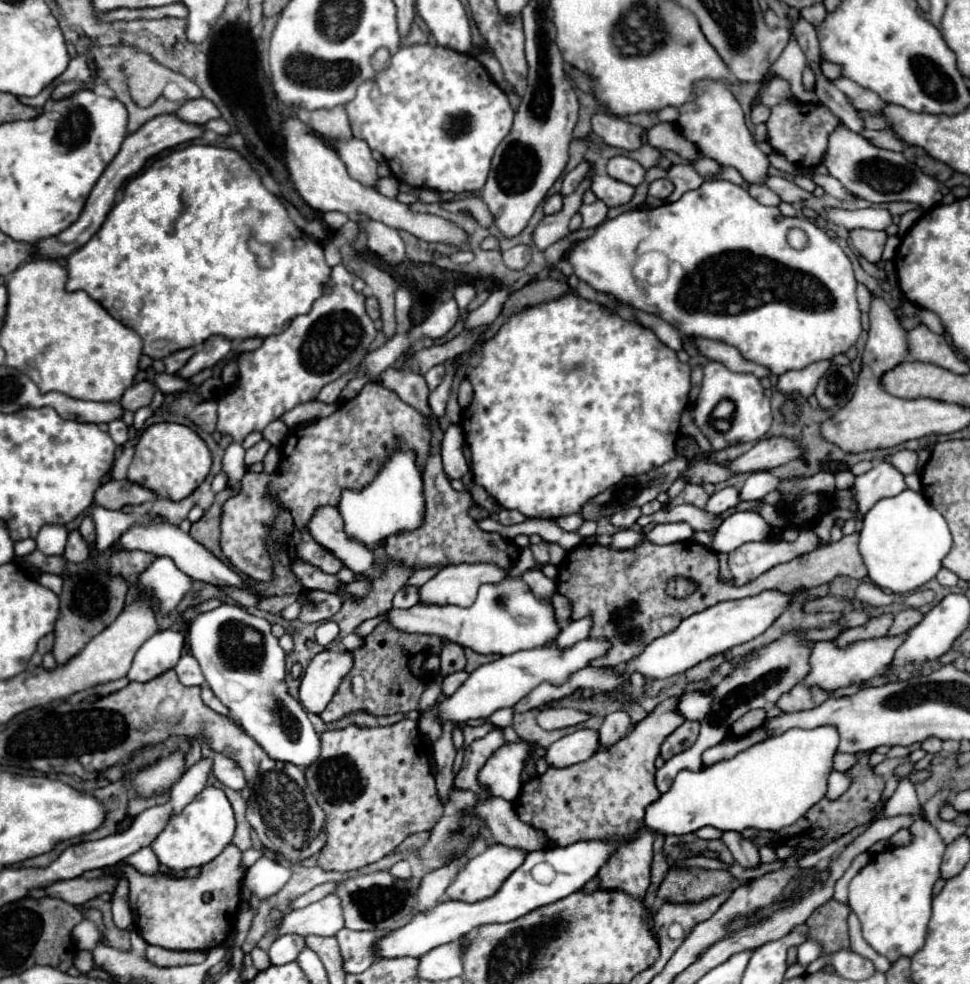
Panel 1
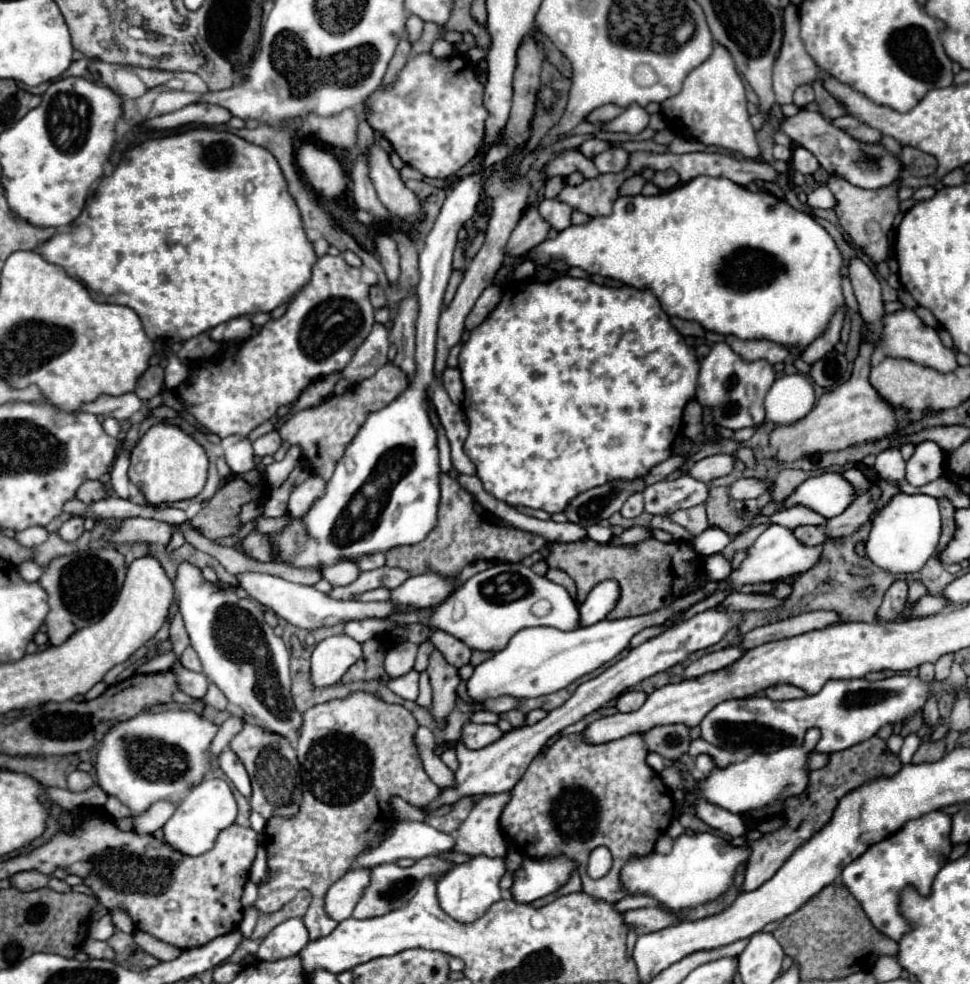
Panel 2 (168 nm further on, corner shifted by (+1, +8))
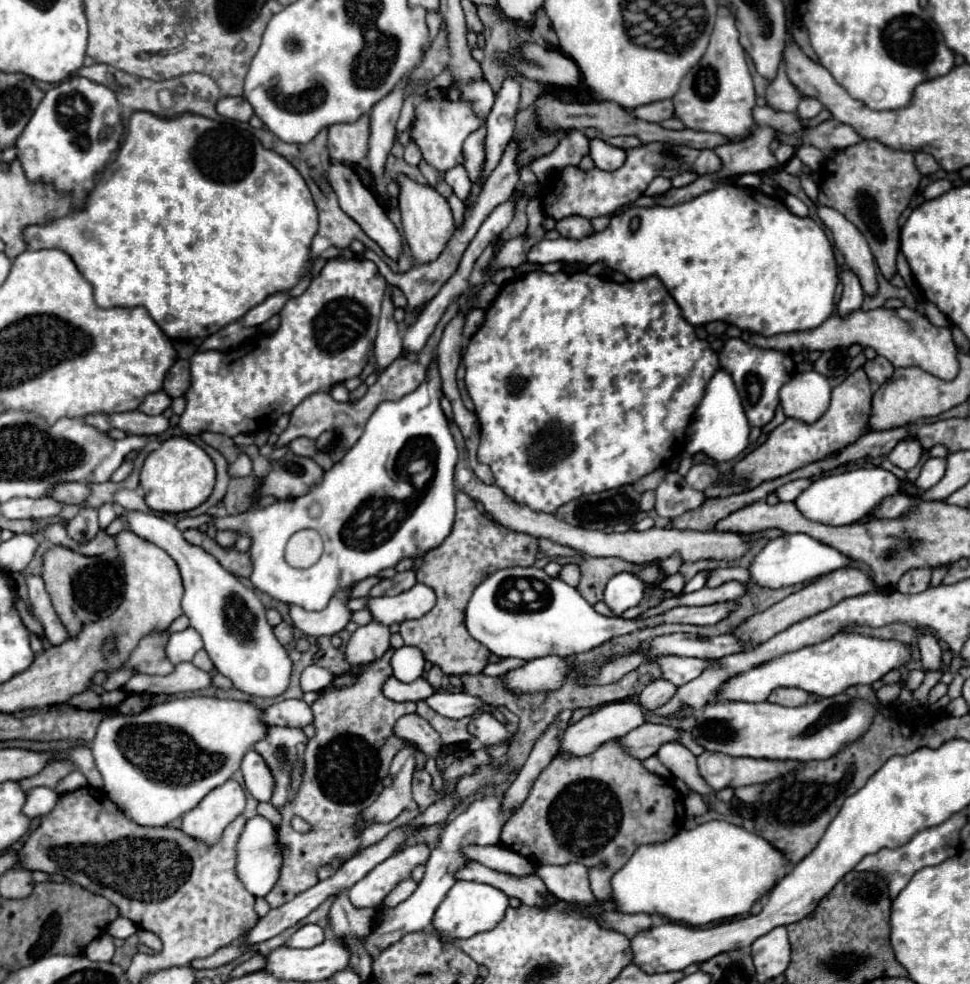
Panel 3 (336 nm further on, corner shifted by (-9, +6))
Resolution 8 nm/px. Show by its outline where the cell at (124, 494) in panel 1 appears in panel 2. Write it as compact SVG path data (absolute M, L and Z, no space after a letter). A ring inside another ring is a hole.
M85 481L77 493L75 493L75 499L83 501L83 503L93 503L93 501L99 501L105 497L105 485L101 481Z

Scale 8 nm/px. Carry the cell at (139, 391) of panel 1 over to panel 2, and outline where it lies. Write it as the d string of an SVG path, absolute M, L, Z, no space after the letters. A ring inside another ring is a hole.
M155 365L155 367L149 367L137 381L137 387L135 387L135 393L147 401L155 395L159 395L165 387L165 381L163 381L163 367Z

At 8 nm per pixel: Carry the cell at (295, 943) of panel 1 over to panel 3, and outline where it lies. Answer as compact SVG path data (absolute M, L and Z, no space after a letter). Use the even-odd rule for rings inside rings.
M303 925L301 929L297 929L291 939L285 943L287 947L315 947L319 943L323 943L325 935L323 935L323 929L319 925Z

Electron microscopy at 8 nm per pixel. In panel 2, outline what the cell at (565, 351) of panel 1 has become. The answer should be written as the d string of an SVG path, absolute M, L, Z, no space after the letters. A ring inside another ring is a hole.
M559 277L551 283L541 281L511 281L503 285L499 305L489 313L489 317L471 331L467 343L459 353L459 369L465 385L465 399L461 403L467 423L469 437L465 453L477 467L477 477L483 487L499 501L511 507L529 507L541 509L547 513L563 511L573 497L579 493L605 485L615 479L631 481L647 475L655 465L669 459L671 443L681 429L681 417L685 405L693 399L699 375L699 361L695 357L695 349L689 347L683 335L671 325L669 315L661 309L659 299L649 289L635 289L629 285L607 287L597 285L587 279L575 277Z

